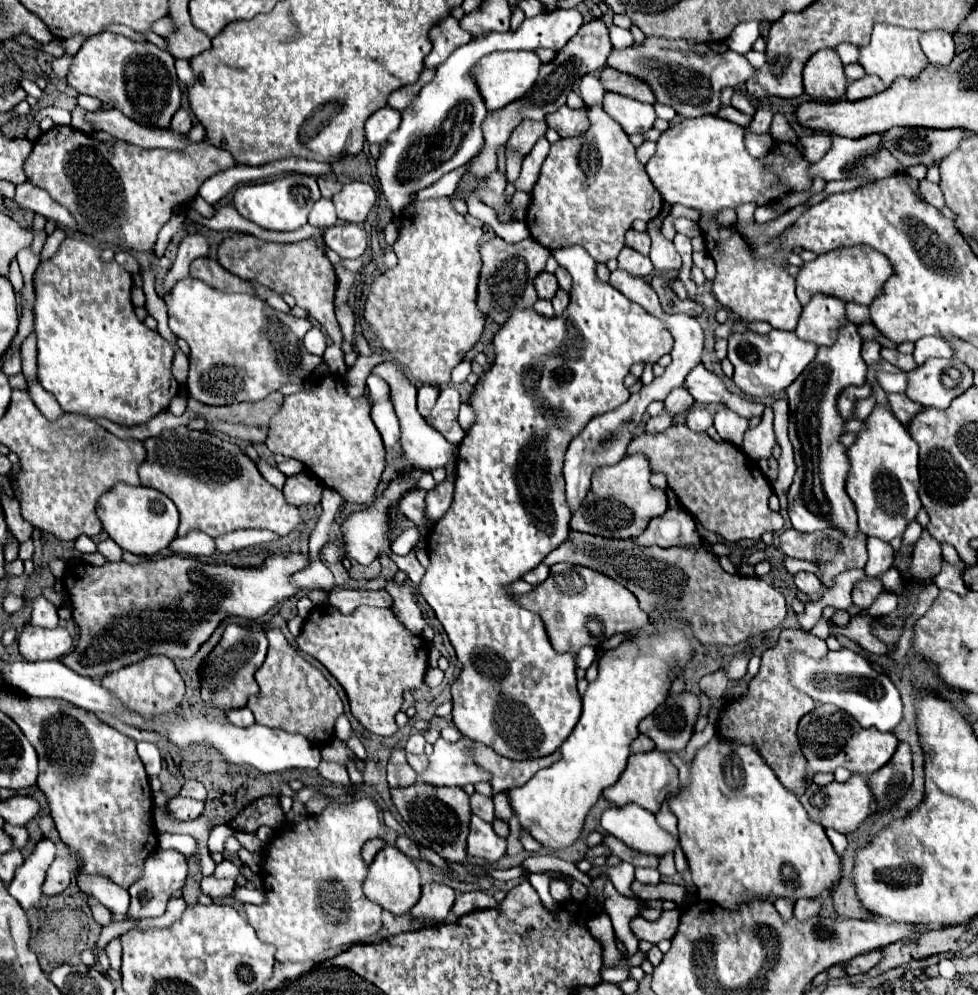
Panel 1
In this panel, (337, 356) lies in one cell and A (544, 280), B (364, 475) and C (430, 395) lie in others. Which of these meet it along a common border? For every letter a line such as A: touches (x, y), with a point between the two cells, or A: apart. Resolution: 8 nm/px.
A: apart
B: touches (336, 374)
C: apart

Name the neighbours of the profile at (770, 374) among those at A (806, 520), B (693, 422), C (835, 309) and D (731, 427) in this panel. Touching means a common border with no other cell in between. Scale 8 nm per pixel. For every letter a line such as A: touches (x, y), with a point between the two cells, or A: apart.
A: touches (804, 369)
B: apart
C: touches (805, 339)
D: apart

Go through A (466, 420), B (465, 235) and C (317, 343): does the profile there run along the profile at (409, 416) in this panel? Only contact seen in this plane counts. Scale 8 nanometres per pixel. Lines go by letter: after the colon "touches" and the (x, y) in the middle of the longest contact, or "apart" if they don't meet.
A: apart
B: touches (404, 370)
C: apart

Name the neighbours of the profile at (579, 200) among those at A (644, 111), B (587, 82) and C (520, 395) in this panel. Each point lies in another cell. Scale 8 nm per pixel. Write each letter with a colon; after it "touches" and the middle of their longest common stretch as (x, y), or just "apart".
A: touches (614, 120)
B: touches (594, 105)
C: touches (582, 247)

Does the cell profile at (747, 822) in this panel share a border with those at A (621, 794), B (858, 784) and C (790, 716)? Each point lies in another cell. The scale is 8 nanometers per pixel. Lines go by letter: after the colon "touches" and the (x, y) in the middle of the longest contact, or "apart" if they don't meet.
A: touches (673, 793)
B: touches (809, 815)
C: touches (764, 761)

